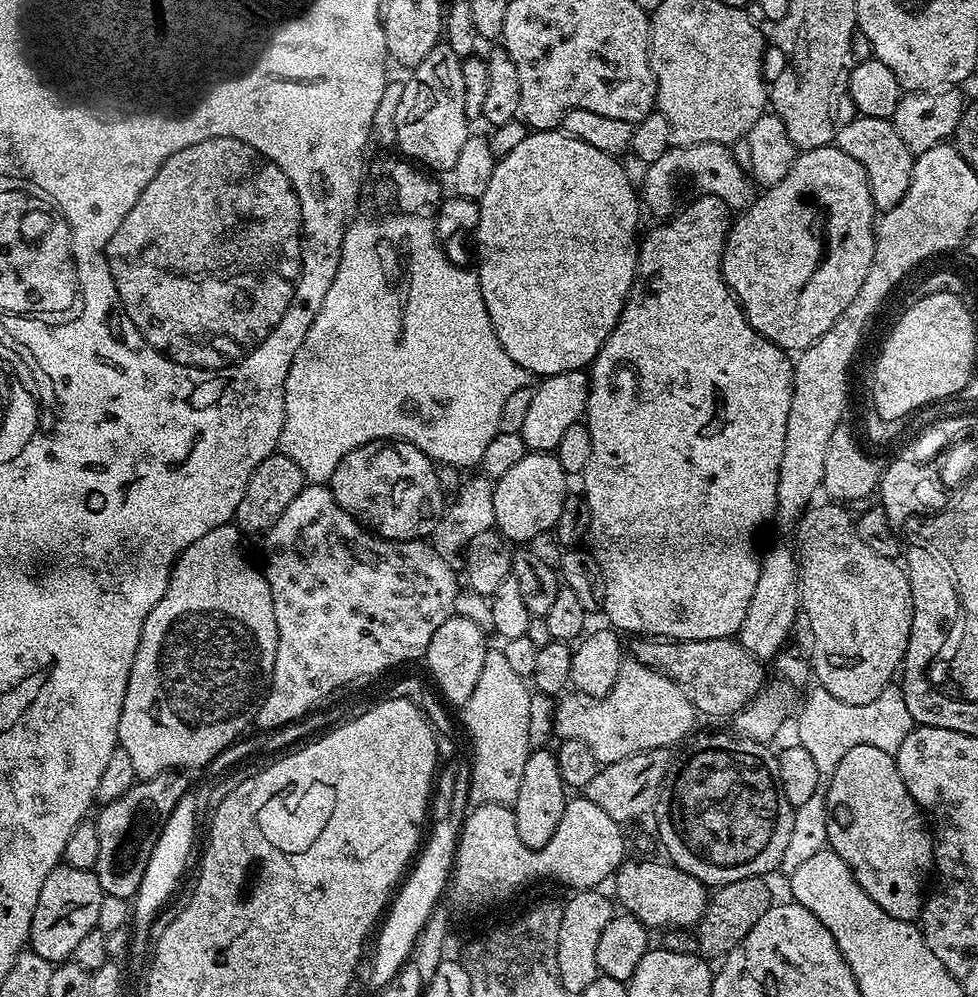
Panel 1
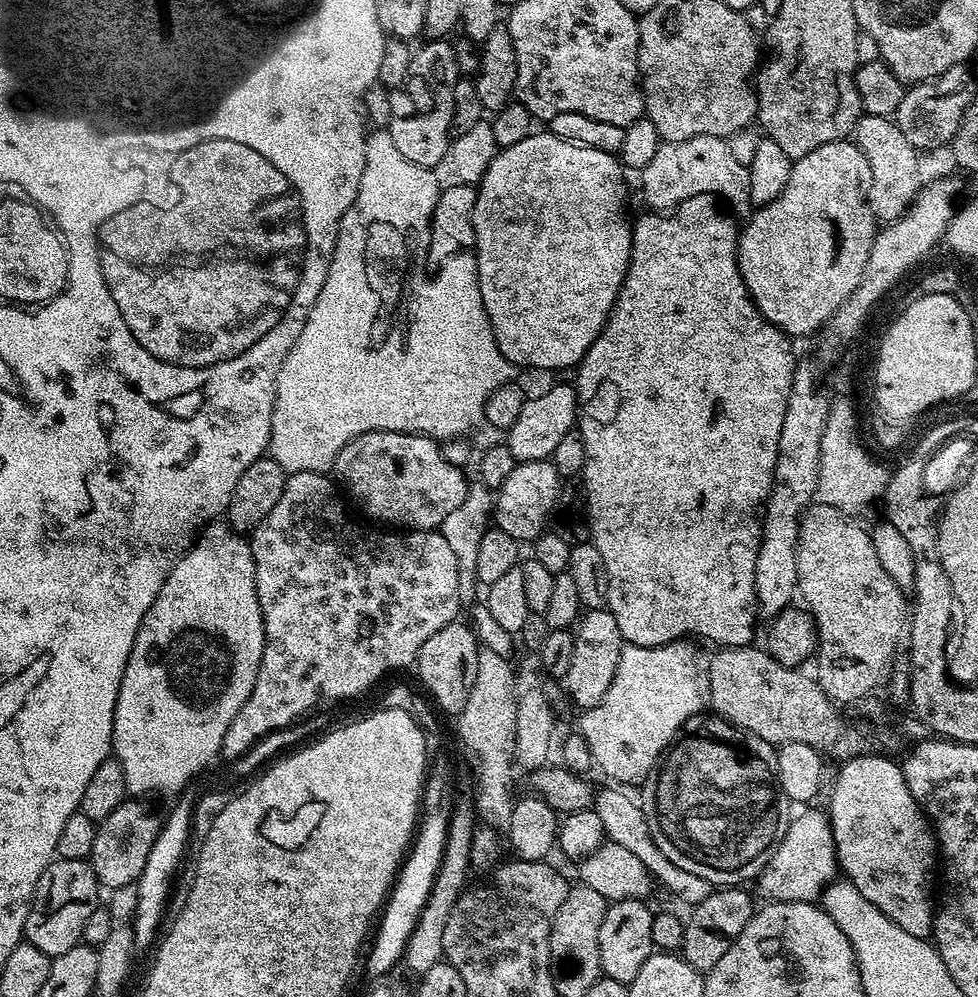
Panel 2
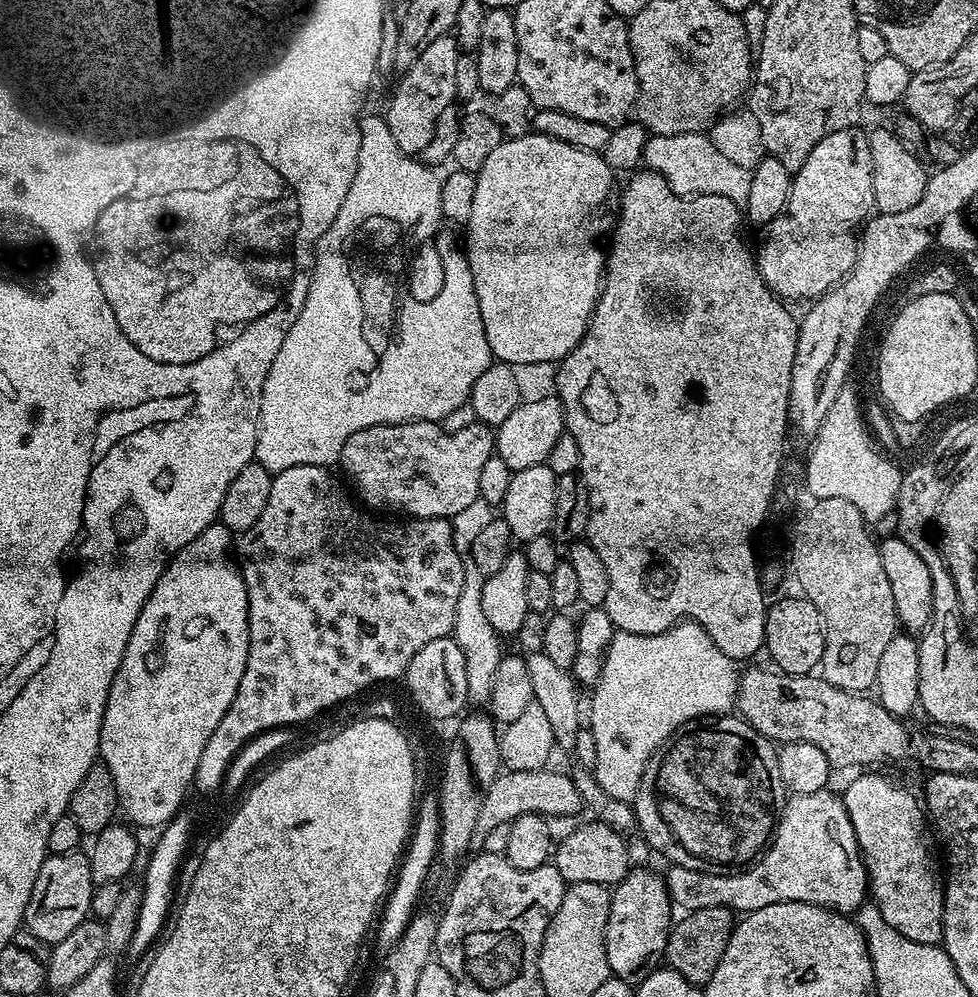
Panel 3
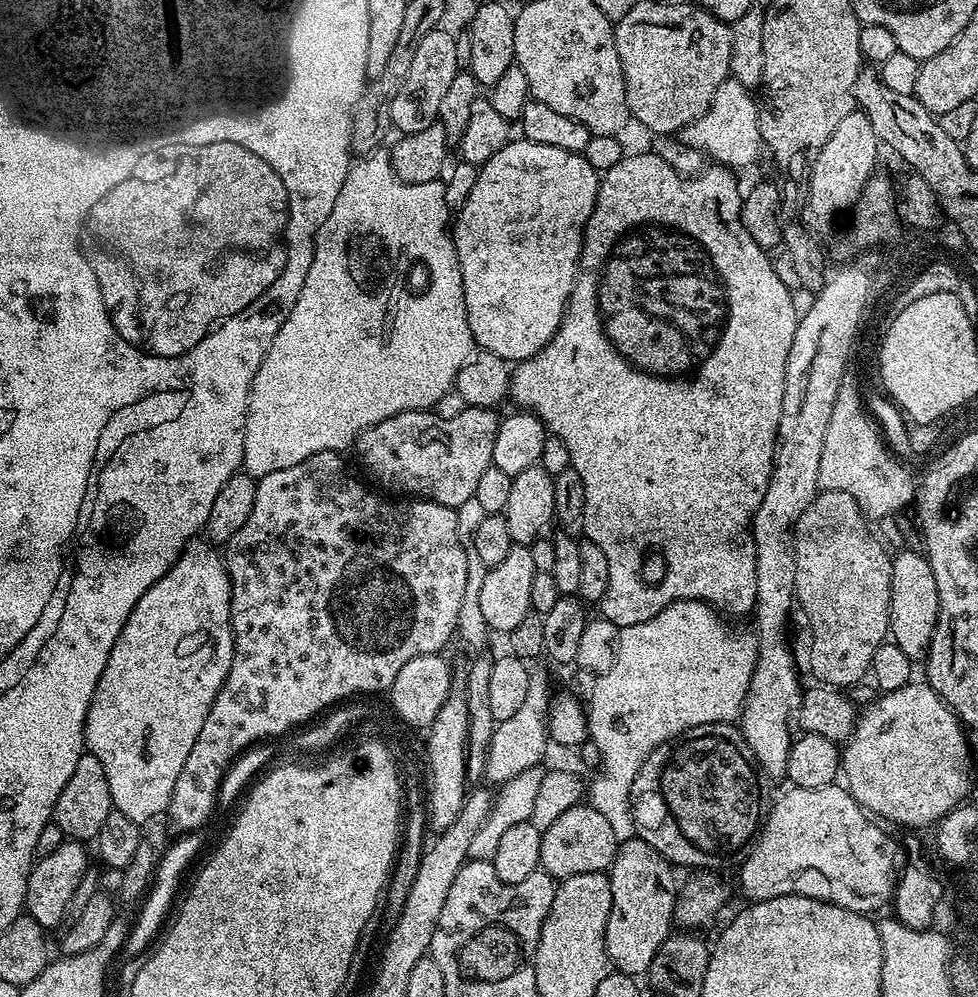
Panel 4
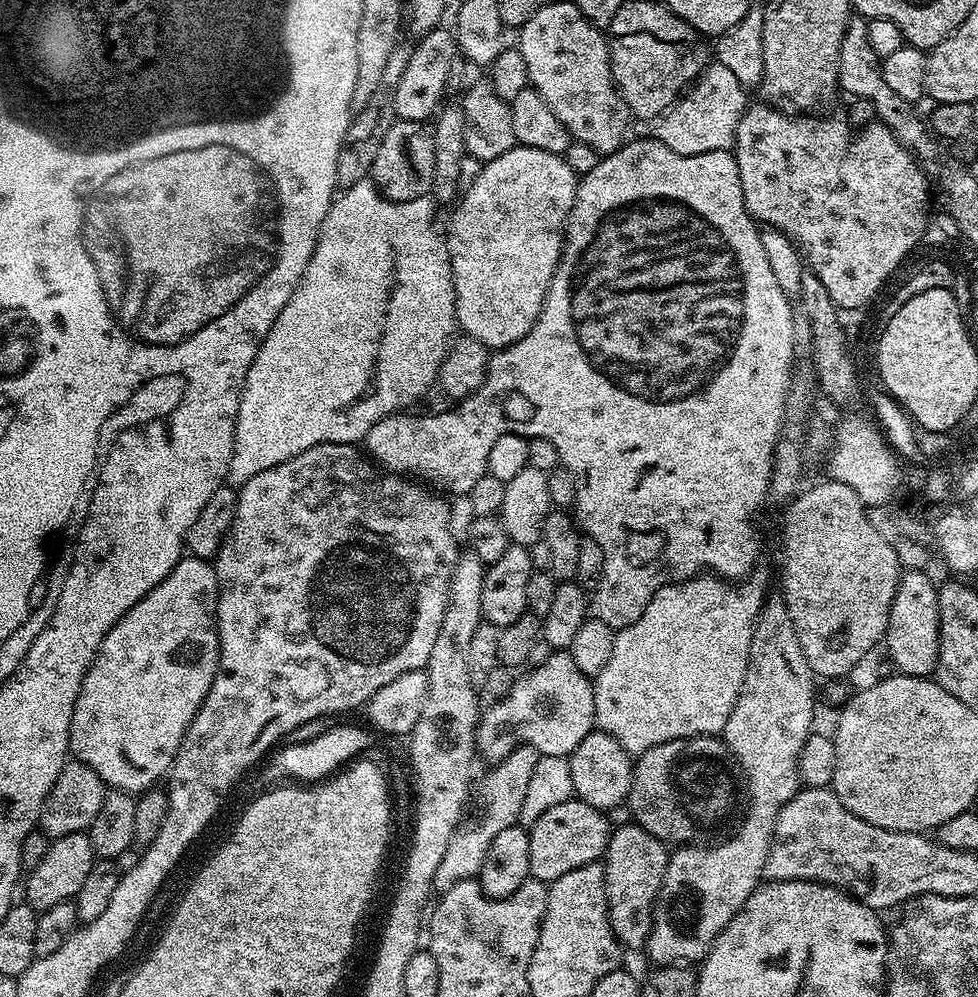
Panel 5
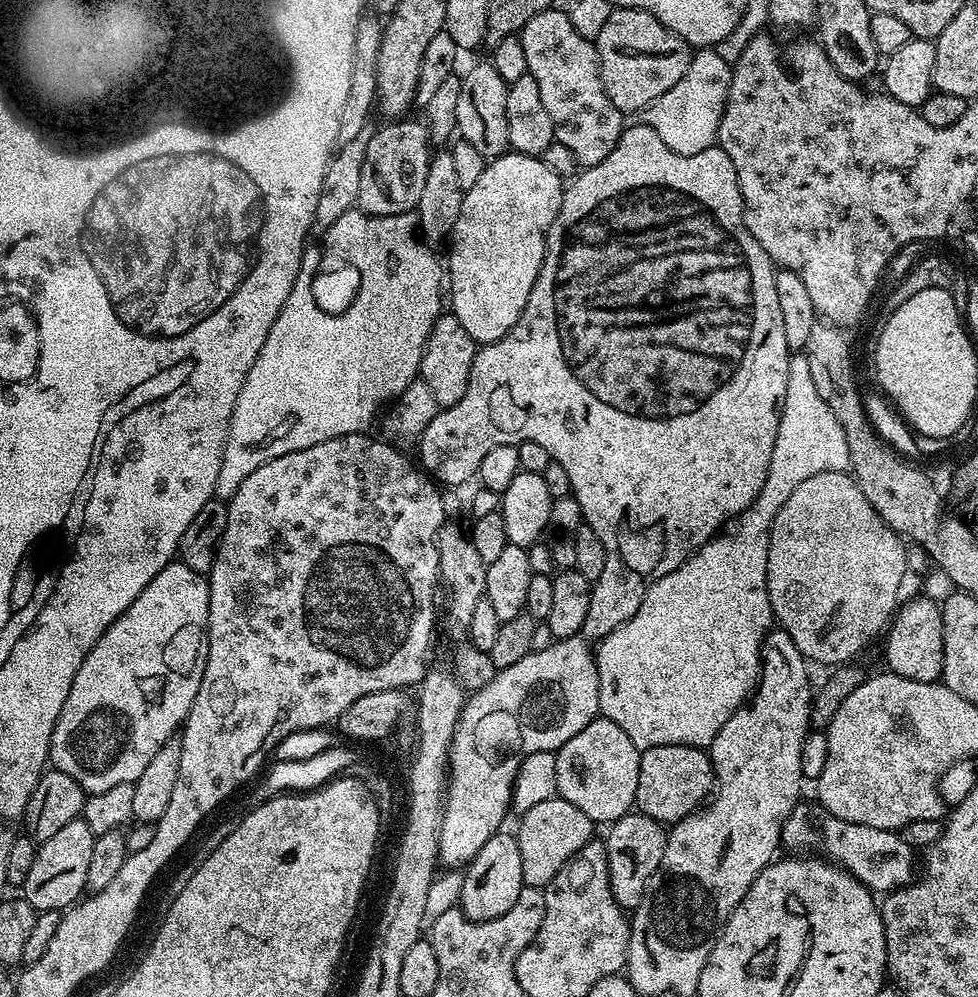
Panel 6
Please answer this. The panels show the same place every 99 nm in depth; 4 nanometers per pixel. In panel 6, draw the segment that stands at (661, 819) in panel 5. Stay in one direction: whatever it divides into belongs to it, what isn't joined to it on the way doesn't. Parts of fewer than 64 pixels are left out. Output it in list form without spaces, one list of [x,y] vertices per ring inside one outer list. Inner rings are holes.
[[[671,744],[645,748],[640,753],[635,807],[659,824],[671,826],[686,818],[709,799],[713,788],[712,757],[703,748]]]

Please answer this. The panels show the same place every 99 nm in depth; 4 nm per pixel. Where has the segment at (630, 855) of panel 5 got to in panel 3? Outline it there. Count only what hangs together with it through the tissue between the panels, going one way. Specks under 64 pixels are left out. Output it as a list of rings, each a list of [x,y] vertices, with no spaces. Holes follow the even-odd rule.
[[[633,867],[628,875],[611,889],[610,918],[606,922],[606,962],[619,980],[639,981],[661,963],[668,930],[674,923],[674,905],[668,894],[665,877],[648,868]]]

